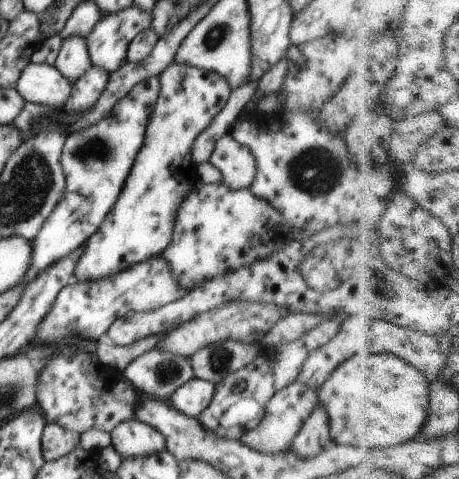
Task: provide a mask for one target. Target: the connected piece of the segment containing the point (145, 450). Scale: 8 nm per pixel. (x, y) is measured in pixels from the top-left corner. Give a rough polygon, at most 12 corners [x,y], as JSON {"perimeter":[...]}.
{"perimeter":[[139,419],[119,423],[111,447],[122,459],[166,448],[163,434]]}

